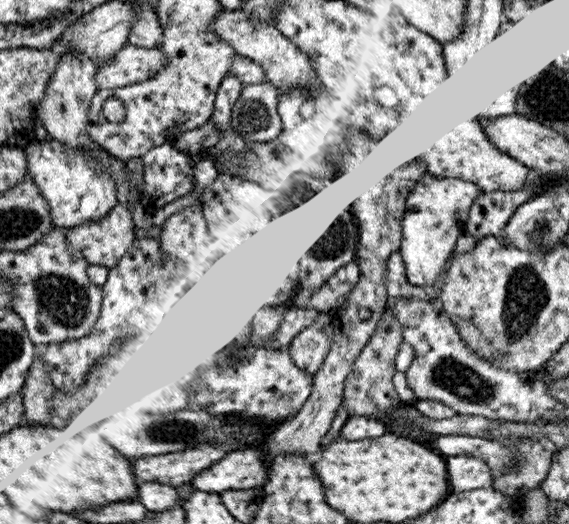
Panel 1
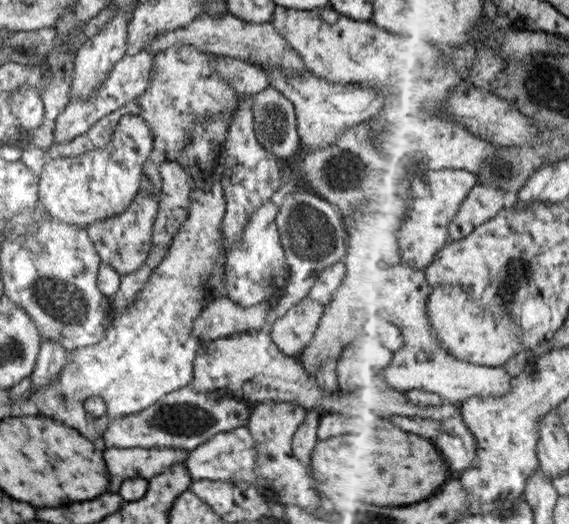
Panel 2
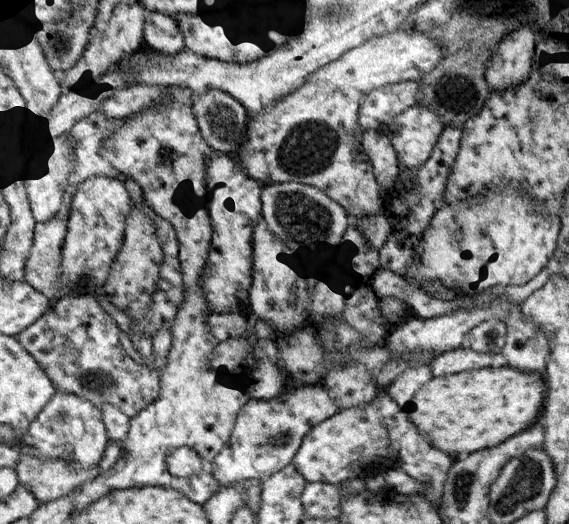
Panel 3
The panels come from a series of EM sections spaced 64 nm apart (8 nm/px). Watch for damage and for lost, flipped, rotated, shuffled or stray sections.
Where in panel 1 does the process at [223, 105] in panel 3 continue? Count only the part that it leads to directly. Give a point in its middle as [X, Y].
[254, 116]

